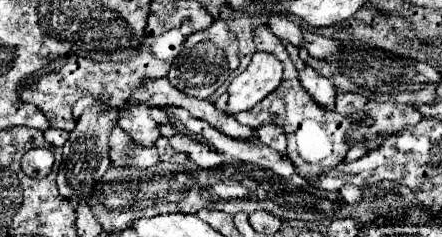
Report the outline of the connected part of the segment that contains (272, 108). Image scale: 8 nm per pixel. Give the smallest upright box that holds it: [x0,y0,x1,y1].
[235,27,355,187]

